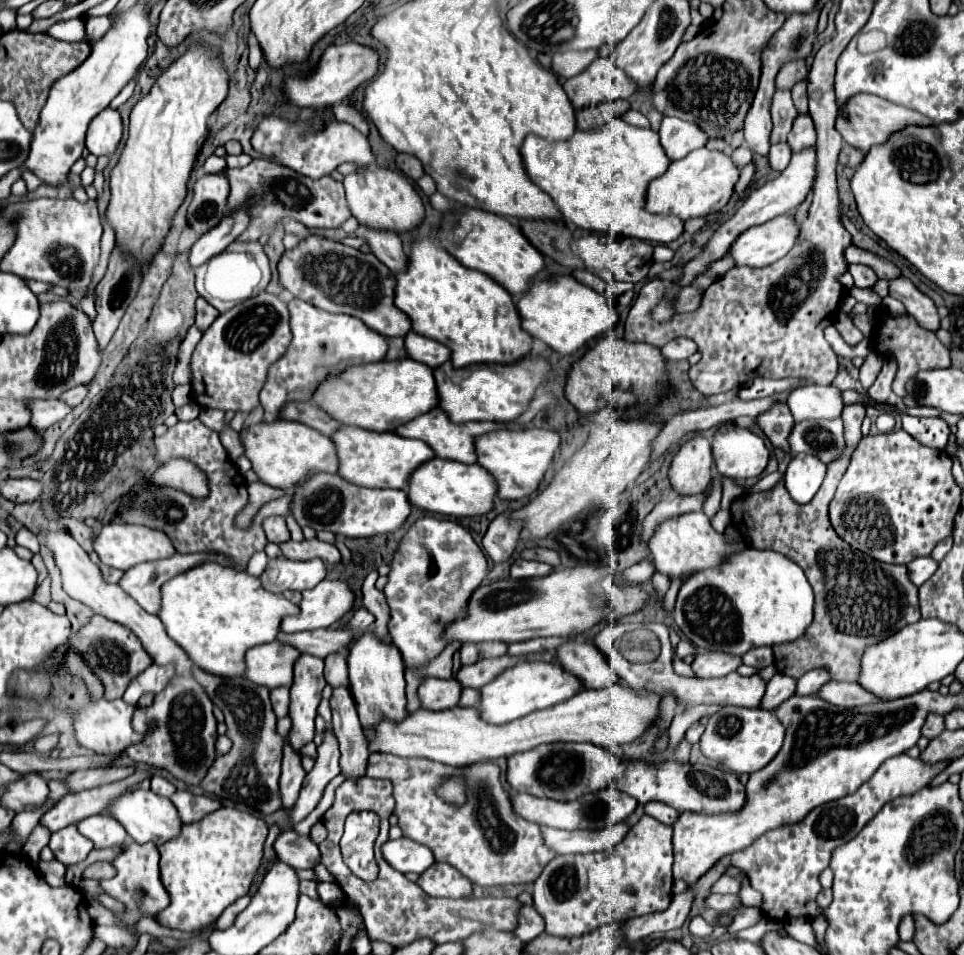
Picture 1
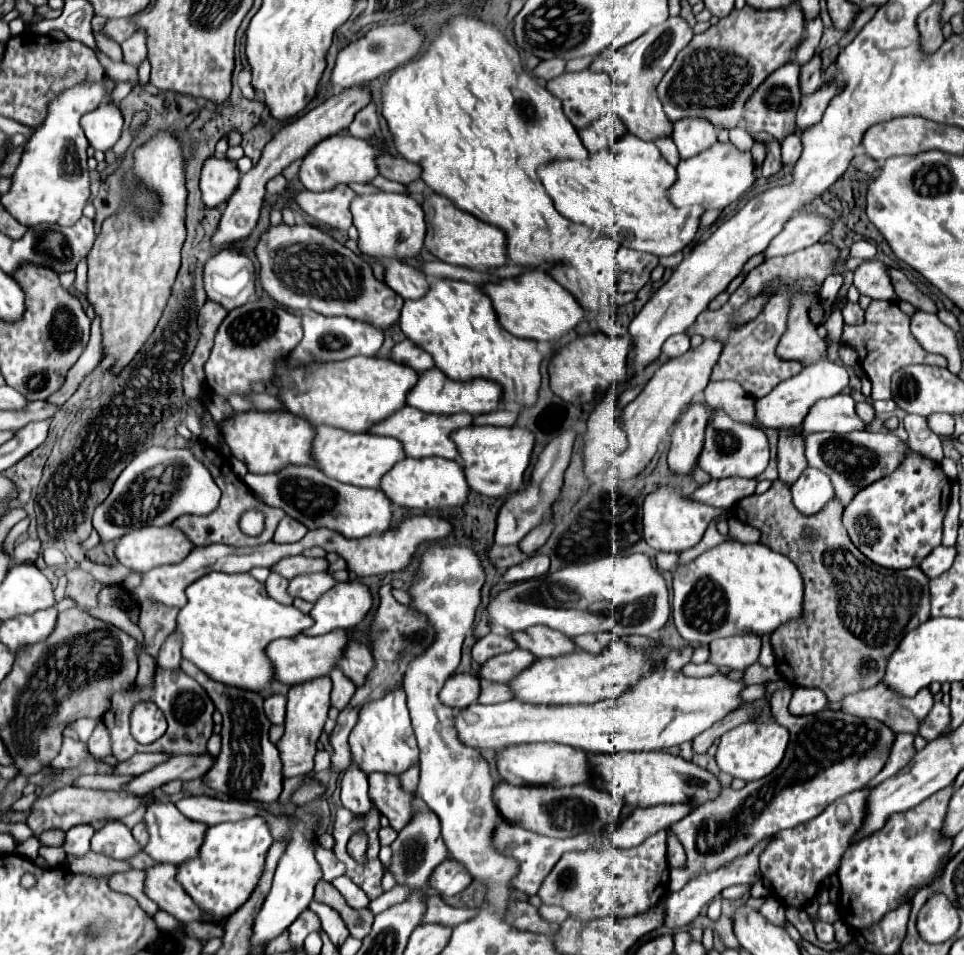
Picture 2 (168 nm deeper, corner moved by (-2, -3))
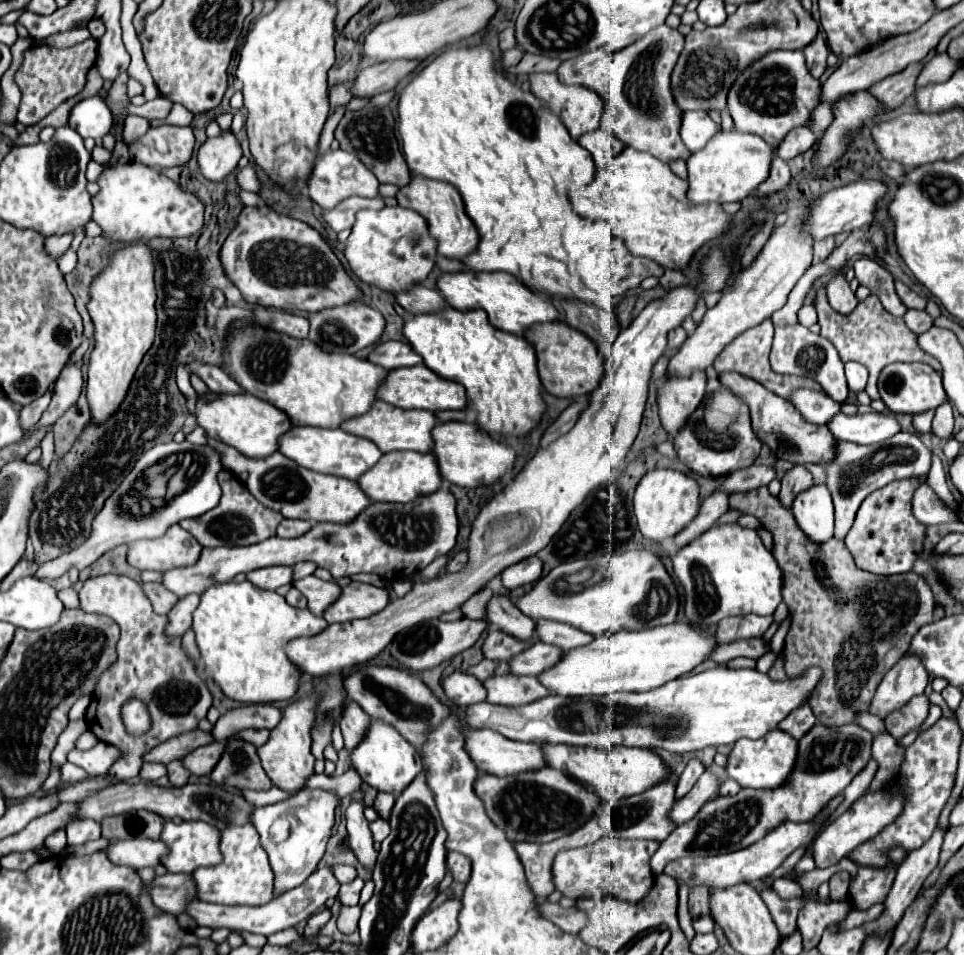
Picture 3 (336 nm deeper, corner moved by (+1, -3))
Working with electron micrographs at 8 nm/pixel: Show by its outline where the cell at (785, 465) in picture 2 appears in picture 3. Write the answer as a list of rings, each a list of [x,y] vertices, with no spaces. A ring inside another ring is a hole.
[[[794,466],[792,470],[788,470],[782,478],[782,490],[778,494],[780,502],[790,508],[792,506],[792,500],[798,492],[802,492],[804,488],[810,488],[812,486],[812,474],[804,468],[804,466]]]

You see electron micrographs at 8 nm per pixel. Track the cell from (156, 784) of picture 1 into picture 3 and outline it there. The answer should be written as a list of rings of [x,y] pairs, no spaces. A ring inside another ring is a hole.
[[[174,760],[168,764],[168,780],[172,786],[184,786],[188,782],[188,772],[186,768],[180,764],[180,760]]]

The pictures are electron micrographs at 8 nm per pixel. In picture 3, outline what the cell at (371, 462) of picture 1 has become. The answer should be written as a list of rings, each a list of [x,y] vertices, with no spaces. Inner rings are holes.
[[[294,426],[290,432],[286,432],[280,438],[278,450],[304,468],[310,468],[322,474],[342,476],[348,480],[358,480],[382,456],[382,452],[376,450],[376,446],[366,438],[348,434],[342,428],[330,430],[330,428],[314,428],[314,426]]]

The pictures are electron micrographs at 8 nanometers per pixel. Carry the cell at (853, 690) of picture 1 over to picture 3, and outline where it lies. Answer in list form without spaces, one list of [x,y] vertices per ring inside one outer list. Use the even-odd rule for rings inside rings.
[[[904,656],[878,684],[868,712],[886,718],[890,712],[906,706],[928,686],[928,674],[916,656]]]

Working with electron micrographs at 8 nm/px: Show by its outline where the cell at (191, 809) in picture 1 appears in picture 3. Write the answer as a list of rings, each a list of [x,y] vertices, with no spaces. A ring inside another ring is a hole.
[[[300,790],[296,796],[284,802],[252,808],[250,822],[258,830],[262,846],[268,852],[270,866],[274,870],[274,898],[304,884],[304,880],[308,880],[308,876],[318,868],[318,862],[324,856],[326,842],[334,826],[336,806],[338,800],[330,792]]]

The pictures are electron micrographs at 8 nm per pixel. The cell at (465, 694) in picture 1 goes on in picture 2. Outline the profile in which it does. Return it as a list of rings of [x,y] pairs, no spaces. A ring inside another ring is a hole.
[[[481,680],[481,696],[479,696],[477,702],[481,702],[481,704],[497,704],[497,702],[505,702],[505,700],[511,700],[511,698],[513,698],[513,692],[511,692],[509,684]]]

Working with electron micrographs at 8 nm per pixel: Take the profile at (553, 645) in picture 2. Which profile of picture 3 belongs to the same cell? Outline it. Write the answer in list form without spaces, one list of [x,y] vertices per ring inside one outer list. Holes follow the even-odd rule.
[[[492,596],[492,600],[486,606],[486,616],[490,624],[494,624],[498,630],[522,642],[530,642],[536,638],[536,622],[520,614],[514,602],[508,600],[506,596]]]

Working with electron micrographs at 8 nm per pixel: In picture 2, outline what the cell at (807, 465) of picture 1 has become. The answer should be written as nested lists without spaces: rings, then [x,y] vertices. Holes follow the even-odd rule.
[[[807,468],[807,472],[803,472],[803,476],[791,486],[791,494],[795,508],[805,516],[819,514],[835,498],[829,476],[815,468]]]

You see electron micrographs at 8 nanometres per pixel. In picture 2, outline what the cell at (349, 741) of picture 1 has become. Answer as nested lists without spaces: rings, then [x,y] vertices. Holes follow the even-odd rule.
[[[351,762],[341,778],[341,804],[357,818],[365,818],[373,808],[367,796],[367,788],[367,774]]]

